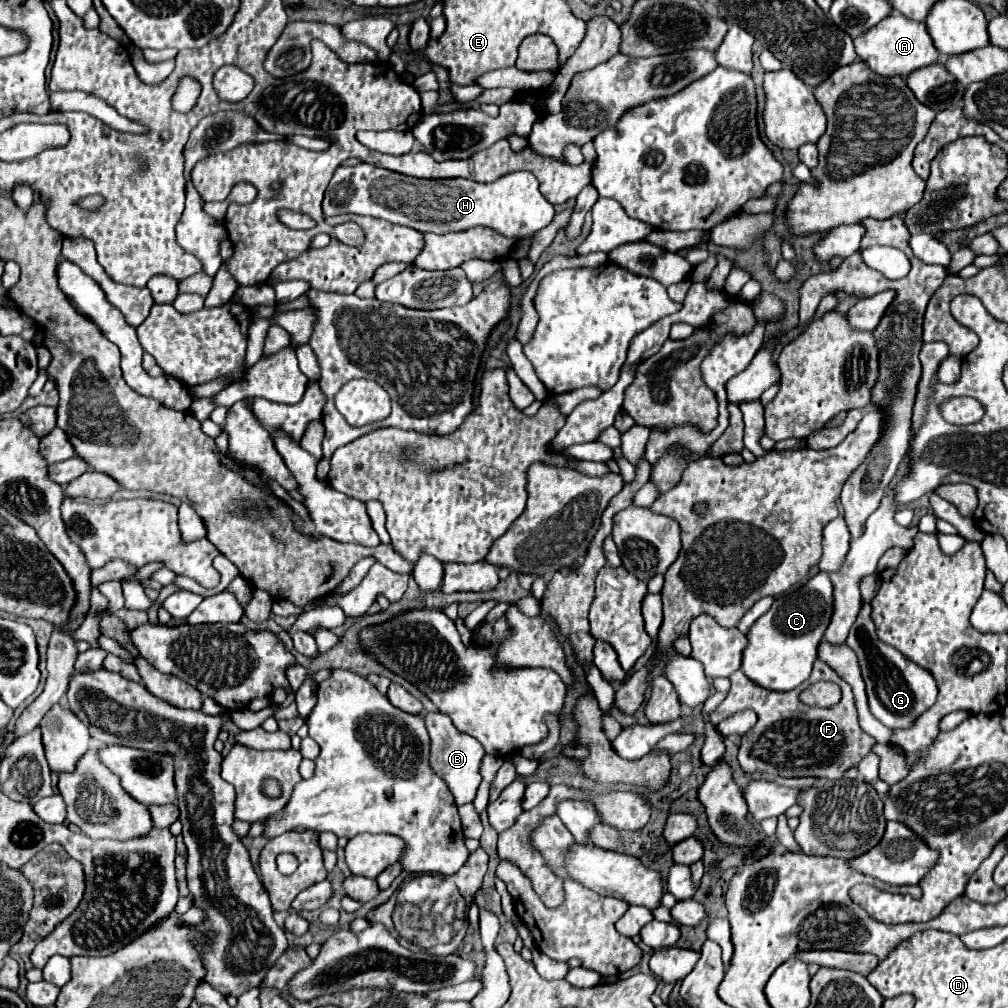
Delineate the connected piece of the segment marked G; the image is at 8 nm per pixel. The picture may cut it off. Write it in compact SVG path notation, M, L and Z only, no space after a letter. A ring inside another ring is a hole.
M862 602L862 608L858 612L856 624L850 630L848 636L848 646L858 654L858 662L862 668L862 676L866 682L866 692L868 692L868 702L872 714L888 728L910 728L914 726L916 718L926 712L926 708L932 708L938 696L938 688L930 672L924 668L918 668L918 664L906 660L902 654L898 654L896 648L890 648L888 644L882 644L874 632L874 622L872 622L872 606L870 602Z

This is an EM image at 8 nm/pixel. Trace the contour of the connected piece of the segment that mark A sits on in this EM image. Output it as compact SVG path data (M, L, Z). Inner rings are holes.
M892 12L886 20L882 20L882 24L866 32L866 36L860 36L858 40L854 40L854 46L856 46L858 58L866 60L866 64L870 64L870 68L882 76L898 74L906 78L910 72L930 66L940 58L940 52L934 48L934 42L928 34L926 22L914 22L900 12Z

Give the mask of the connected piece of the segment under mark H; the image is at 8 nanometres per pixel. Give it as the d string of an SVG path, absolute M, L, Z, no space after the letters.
M358 164L354 168L340 166L328 184L322 208L324 216L362 214L434 234L486 226L514 240L546 228L556 215L554 205L540 194L538 182L530 172L512 172L492 184L478 184L464 178L418 180L400 176L396 180L396 172L372 164Z

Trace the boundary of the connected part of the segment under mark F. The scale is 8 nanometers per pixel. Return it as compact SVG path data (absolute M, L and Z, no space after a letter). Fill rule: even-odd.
M816 660L810 680L806 680L802 686L790 692L776 692L762 688L756 682L752 682L742 670L736 670L729 679L732 680L732 688L729 689L728 698L710 712L708 720L716 724L722 722L728 714L734 714L744 708L750 708L758 714L758 746L748 746L752 744L748 740L748 734L741 737L737 758L744 772L760 772L760 774L784 776L784 778L814 776L814 778L840 780L844 772L848 768L858 766L858 762L866 754L870 754L872 746L876 744L876 740L870 734L866 734L858 724L858 714L850 684L846 684L822 660ZM821 680L836 682L840 686L842 700L838 704L830 708L818 708L818 706L808 706L800 700L802 690Z

